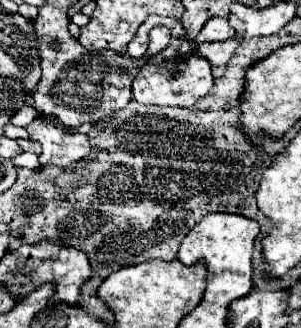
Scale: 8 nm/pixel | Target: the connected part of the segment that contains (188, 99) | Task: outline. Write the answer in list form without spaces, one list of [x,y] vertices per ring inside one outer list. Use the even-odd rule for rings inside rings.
[[[175,22],[173,26],[173,42],[169,42],[169,46],[159,52],[157,56],[153,56],[135,76],[133,84],[131,84],[131,92],[133,92],[133,100],[137,100],[139,104],[157,104],[157,106],[193,106],[193,102],[197,102],[201,96],[205,96],[211,88],[213,88],[213,76],[211,76],[211,68],[209,64],[205,64],[205,60],[201,60],[201,56],[189,56],[189,52],[195,48],[195,42],[187,42],[183,38],[183,26],[179,22]]]

